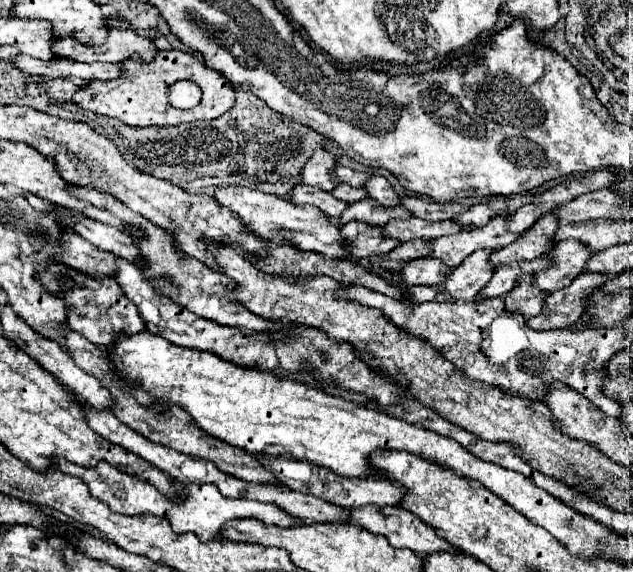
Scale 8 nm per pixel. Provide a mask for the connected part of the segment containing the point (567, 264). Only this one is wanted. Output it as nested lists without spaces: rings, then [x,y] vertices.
[[[570,239],[560,241],[552,249],[552,253],[548,253],[554,265],[546,271],[534,273],[536,275],[534,285],[548,293],[568,287],[582,273],[582,265],[586,265],[586,261],[590,259],[590,253],[596,253],[596,251],[586,249],[586,245],[578,245],[578,241],[570,241]]]

